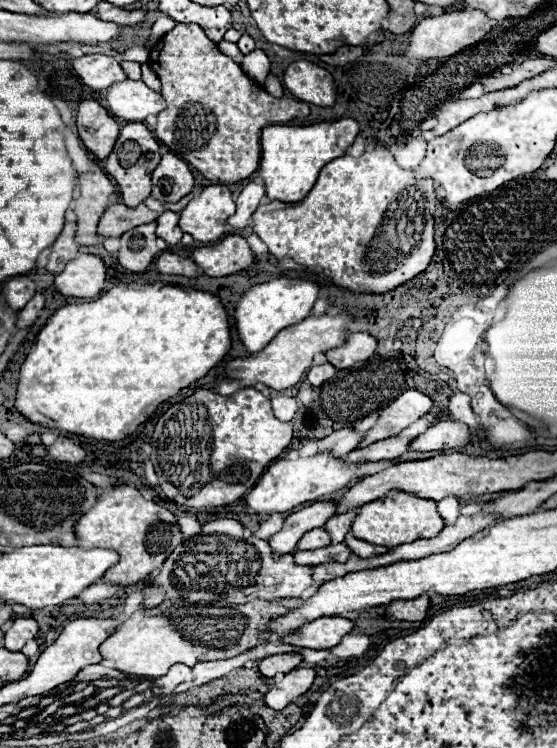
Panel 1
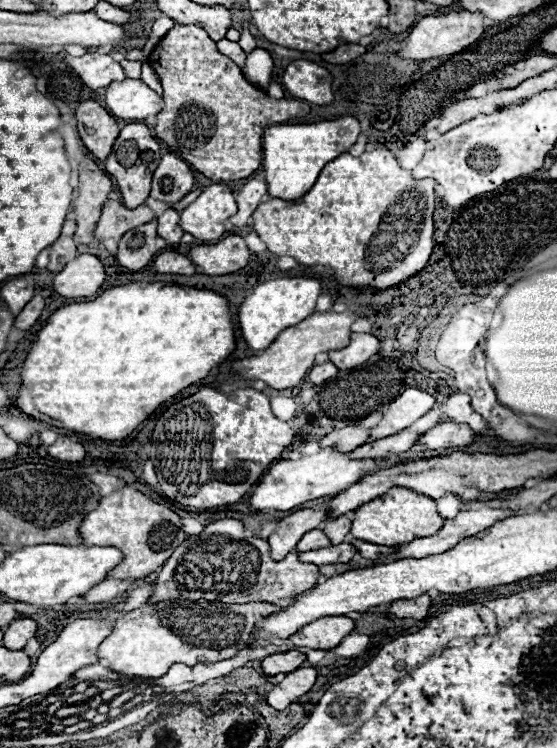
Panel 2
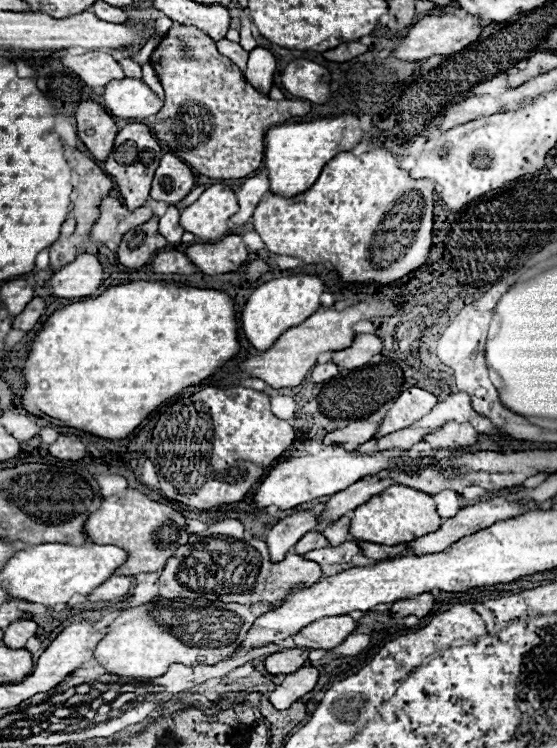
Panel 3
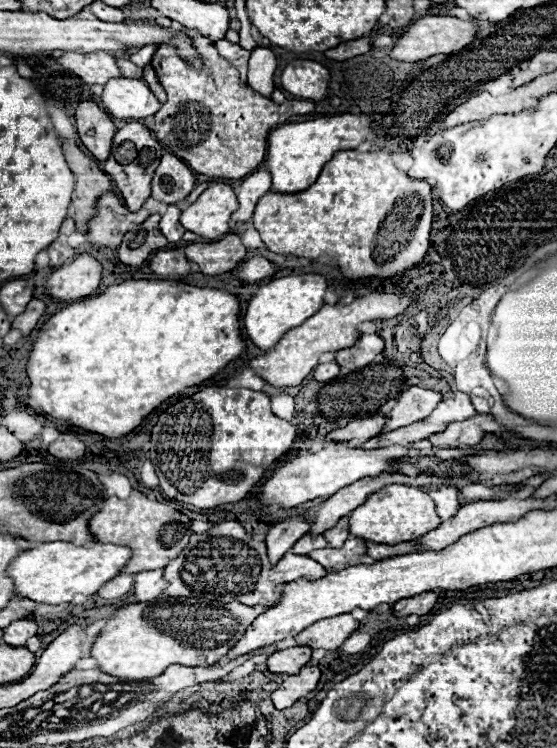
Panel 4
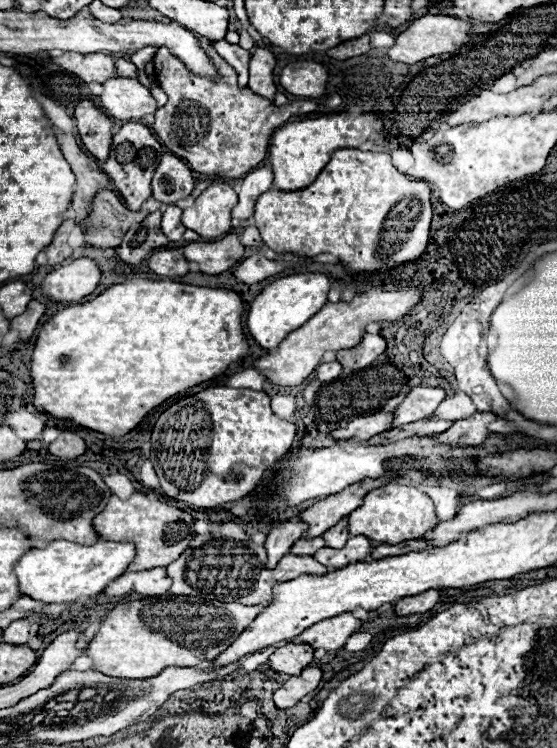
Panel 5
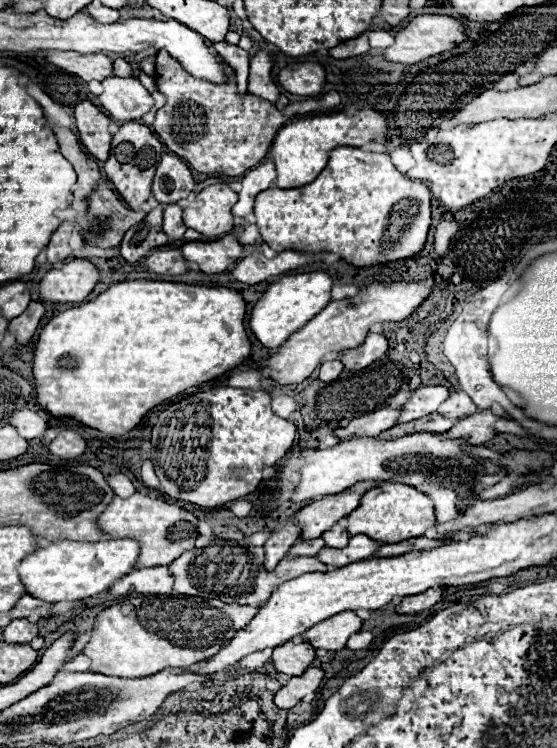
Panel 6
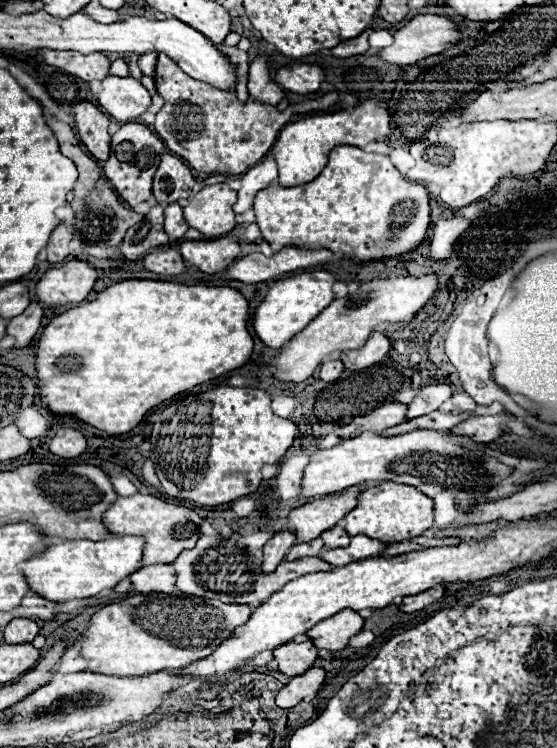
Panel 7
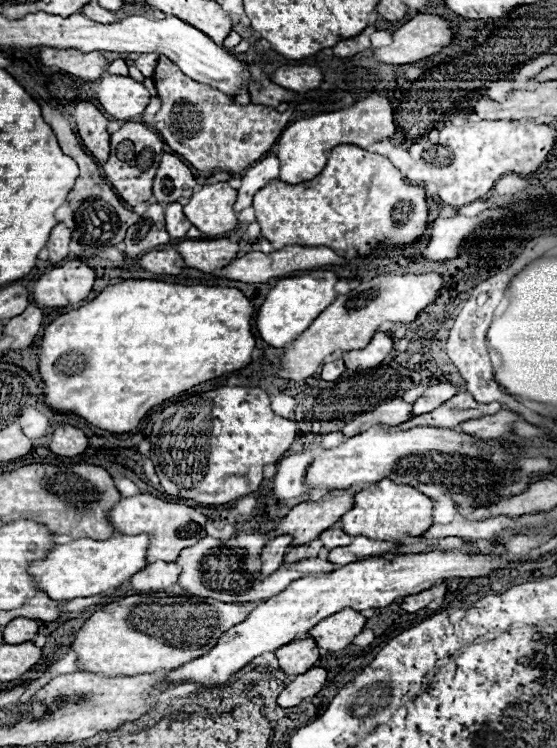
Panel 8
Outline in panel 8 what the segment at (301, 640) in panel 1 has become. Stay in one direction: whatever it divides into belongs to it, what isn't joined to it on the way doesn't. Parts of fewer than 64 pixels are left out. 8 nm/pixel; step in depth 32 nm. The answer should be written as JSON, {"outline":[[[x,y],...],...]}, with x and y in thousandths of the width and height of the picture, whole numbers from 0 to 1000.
{"outline":[[[618,813],[600,824],[567,834],[553,848],[567,856],[575,866],[607,872],[632,861],[632,856],[654,842],[654,834],[657,834],[657,826],[646,818],[632,813]]]}

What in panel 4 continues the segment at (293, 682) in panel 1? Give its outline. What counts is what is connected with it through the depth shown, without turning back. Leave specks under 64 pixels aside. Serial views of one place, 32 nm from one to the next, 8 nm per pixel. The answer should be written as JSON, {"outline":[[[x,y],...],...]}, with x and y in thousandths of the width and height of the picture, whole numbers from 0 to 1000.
{"outline":[[[546,890],[539,901],[513,906],[499,922],[488,925],[488,939],[499,949],[528,944],[542,930],[560,925],[575,912],[575,896],[567,890]]]}

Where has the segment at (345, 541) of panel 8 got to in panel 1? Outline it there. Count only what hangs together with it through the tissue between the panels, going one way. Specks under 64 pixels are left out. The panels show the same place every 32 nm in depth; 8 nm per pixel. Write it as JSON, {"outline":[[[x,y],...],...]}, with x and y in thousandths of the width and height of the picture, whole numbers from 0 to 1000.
{"outline":[[[621,684],[621,687],[607,687],[596,695],[589,695],[589,701],[582,701],[582,709],[592,714],[596,727],[610,727],[618,725],[618,717],[628,711],[632,695],[636,695],[636,684]]]}

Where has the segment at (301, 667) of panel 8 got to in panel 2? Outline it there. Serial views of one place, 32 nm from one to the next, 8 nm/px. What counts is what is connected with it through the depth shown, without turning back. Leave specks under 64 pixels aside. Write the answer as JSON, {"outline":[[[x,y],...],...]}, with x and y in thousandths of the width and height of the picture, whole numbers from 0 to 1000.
{"outline":[[[517,869],[506,874],[488,874],[481,880],[470,882],[470,896],[485,904],[492,901],[517,901],[528,898],[535,890],[542,890],[549,882],[549,874],[535,872],[535,869]]]}

